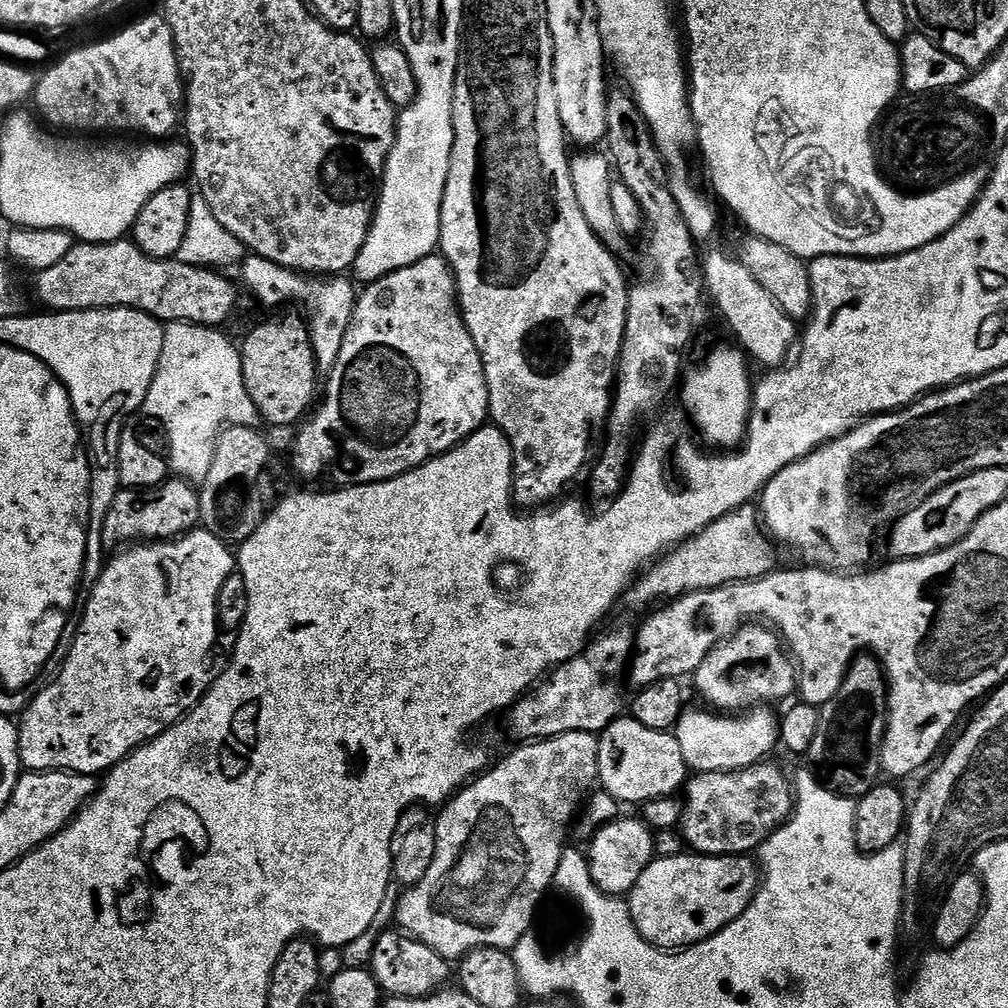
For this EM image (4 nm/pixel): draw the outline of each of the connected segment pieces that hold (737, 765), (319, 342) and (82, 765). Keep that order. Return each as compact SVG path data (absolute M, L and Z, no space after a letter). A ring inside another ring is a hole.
M757 706L743 714L721 714L715 710L703 710L704 712L692 712L692 710L685 710L682 718L676 723L674 734L678 738L678 746L682 746L682 758L686 758L689 769L693 773L697 772L741 772L744 768L749 768L752 764L761 763L772 752L772 747L777 747L780 739L780 725L778 723L777 713L772 713L773 709L768 706Z
M248 254L245 257L242 263L243 270L245 284L243 287L245 289L248 287L254 295L262 295L264 284L268 284L270 295L277 296L280 300L297 300L312 315L310 335L312 349L316 355L316 367L324 374L332 372L338 362L338 356L342 354L346 334L352 325L358 299L357 285L344 274L336 274L331 278L321 278L316 274L301 274L292 268L270 262L270 258L262 258L255 254Z
M203 530L185 532L175 540L167 542L140 542L135 546L123 549L121 556L116 556L105 563L100 571L98 582L90 594L90 598L83 605L84 617L76 628L76 637L70 640L68 657L55 677L32 699L31 704L24 709L18 720L20 729L20 762L30 772L83 772L85 774L104 774L114 765L125 760L131 752L141 748L144 744L161 736L168 728L184 719L193 706L210 691L212 683L219 678L226 667L226 652L216 648L216 632L218 621L216 619L216 599L222 590L222 582L233 575L234 552L229 545L224 544L214 534Z

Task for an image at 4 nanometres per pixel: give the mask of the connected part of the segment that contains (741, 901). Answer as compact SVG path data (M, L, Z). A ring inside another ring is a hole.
M747 855L656 858L642 870L642 878L627 893L626 903L634 926L646 942L655 948L683 950L738 919L756 897L761 883L757 861Z

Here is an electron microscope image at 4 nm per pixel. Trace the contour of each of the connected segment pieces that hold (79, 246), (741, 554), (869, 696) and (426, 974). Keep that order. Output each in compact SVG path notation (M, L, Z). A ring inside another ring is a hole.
M131 239L115 240L109 244L73 243L66 258L54 266L41 268L35 273L36 296L52 312L85 312L95 308L133 308L168 324L201 324L219 329L236 312L240 304L241 289L227 280L223 271L198 265L184 265L175 258L156 260L140 249Z
M743 504L738 510L734 510L730 514L726 514L722 518L718 518L715 520L710 526L703 528L701 532L698 534L694 534L688 540L684 540L681 544L676 545L675 548L664 553L663 556L659 557L651 566L644 569L643 572L640 573L639 576L636 577L632 582L631 588L628 589L627 592L624 593L622 600L626 605L629 604L632 608L644 608L647 604L656 604L659 600L664 600L662 602L671 602L674 600L680 599L682 596L688 595L690 592L701 592L702 590L710 590L711 588L717 588L718 586L722 586L723 584L733 584L734 582L738 582L739 580L757 580L758 578L762 578L763 576L769 576L772 571L777 567L776 564L776 552L774 549L773 541L770 539L767 531L762 527L762 517L752 504Z
M860 654L852 661L852 665L848 667L846 678L842 682L842 686L838 690L838 694L834 694L834 698L830 698L830 702L826 702L820 708L820 721L818 722L818 734L814 737L814 746L810 746L810 750L806 753L806 760L809 760L811 771L815 773L821 784L825 788L829 788L831 792L837 792L840 796L849 798L859 798L866 795L871 788L876 787L882 780L882 769L880 767L880 751L884 745L884 731L888 729L888 677L885 673L883 664L872 654Z
M403 931L384 932L372 948L370 971L389 997L422 998L441 991L448 980L449 961L441 958L430 946Z

